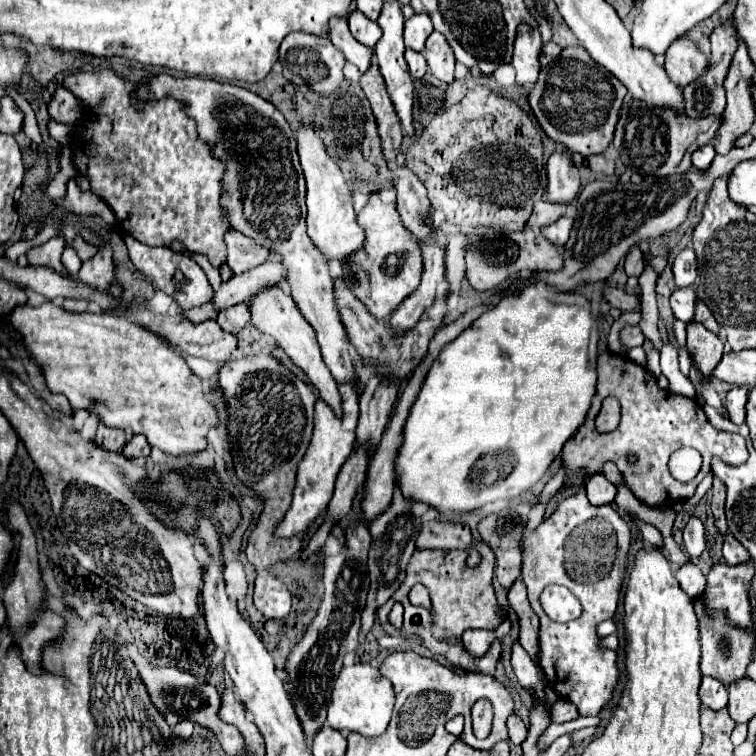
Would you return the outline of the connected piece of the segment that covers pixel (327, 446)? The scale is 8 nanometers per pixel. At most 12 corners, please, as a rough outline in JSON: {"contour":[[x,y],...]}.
{"contour":[[338,383],[342,417],[324,399],[298,463],[276,537],[294,537],[326,511],[354,449],[358,383]]}

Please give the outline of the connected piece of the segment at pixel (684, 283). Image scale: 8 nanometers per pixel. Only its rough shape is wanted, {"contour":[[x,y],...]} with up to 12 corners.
{"contour":[[682,249],[672,263],[678,287],[696,279],[696,255]]}

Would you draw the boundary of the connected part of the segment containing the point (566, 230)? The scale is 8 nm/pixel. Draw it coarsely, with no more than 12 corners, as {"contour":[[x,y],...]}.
{"contour":[[560,217],[556,223],[544,227],[550,243],[566,245],[572,229],[570,217]]}

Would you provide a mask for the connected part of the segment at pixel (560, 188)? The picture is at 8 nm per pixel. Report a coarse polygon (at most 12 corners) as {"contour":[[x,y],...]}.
{"contour":[[570,157],[546,161],[548,201],[570,205],[580,189]]}

